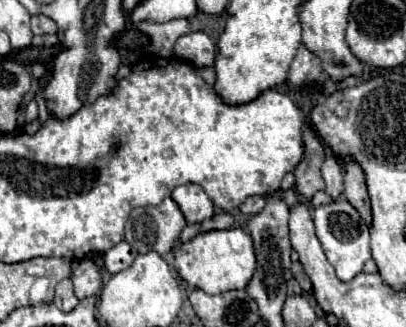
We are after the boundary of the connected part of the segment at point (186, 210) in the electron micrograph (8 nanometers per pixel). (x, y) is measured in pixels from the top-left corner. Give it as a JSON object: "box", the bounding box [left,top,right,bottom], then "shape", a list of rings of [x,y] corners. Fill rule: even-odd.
{"box":[171,184,215,224],"shape":[[[197,184],[175,186],[171,192],[171,198],[177,202],[177,206],[181,208],[189,224],[199,224],[205,218],[211,218],[215,214],[215,204],[205,194],[205,190]]]}

